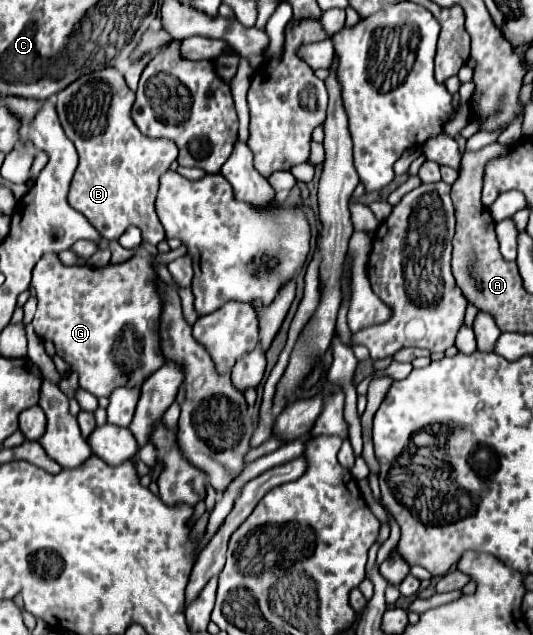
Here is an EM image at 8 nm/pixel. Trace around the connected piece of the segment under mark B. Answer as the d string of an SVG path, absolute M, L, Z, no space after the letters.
M118 69L82 75L58 93L56 109L62 129L80 155L68 201L108 241L118 239L126 227L136 225L142 229L144 241L158 245L164 239L164 227L154 211L158 179L176 159L178 149L168 139L160 141L142 135L130 119L132 103L134 91L126 87Z

